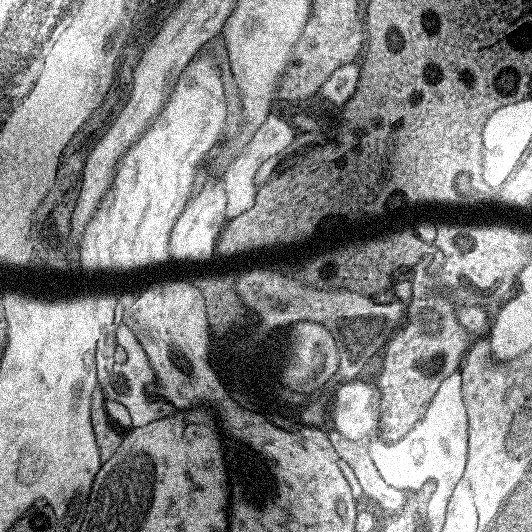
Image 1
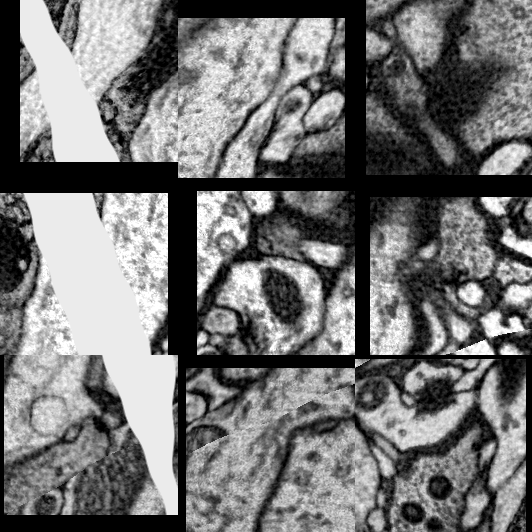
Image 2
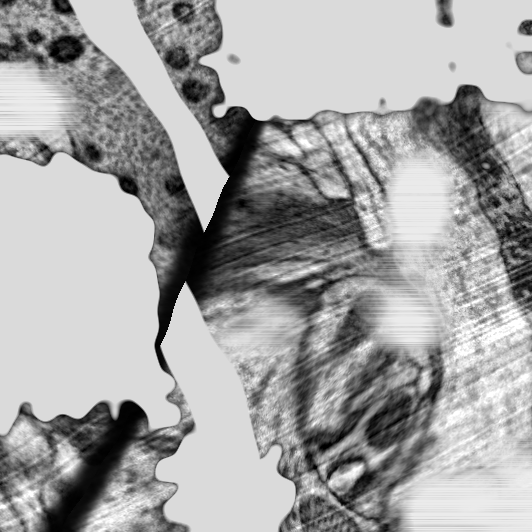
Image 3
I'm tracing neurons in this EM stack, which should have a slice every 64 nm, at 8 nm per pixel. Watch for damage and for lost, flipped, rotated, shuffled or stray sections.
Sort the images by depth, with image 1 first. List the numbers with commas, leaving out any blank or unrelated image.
1, 3, 2

